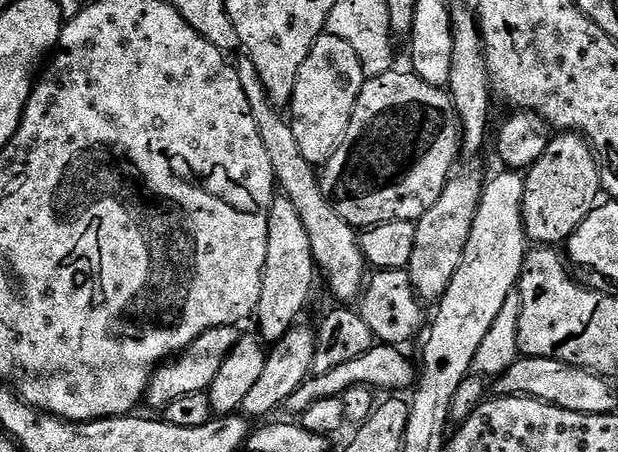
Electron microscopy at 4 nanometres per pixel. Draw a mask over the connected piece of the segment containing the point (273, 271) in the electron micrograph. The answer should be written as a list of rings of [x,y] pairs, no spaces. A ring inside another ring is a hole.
[[[276,196],[269,211],[269,251],[257,310],[257,333],[264,342],[281,341],[290,329],[296,328],[298,321],[295,320],[302,315],[303,308],[311,297],[315,275],[317,276],[317,266],[310,249],[308,232],[305,231],[305,226],[297,213],[297,207],[287,196]]]

